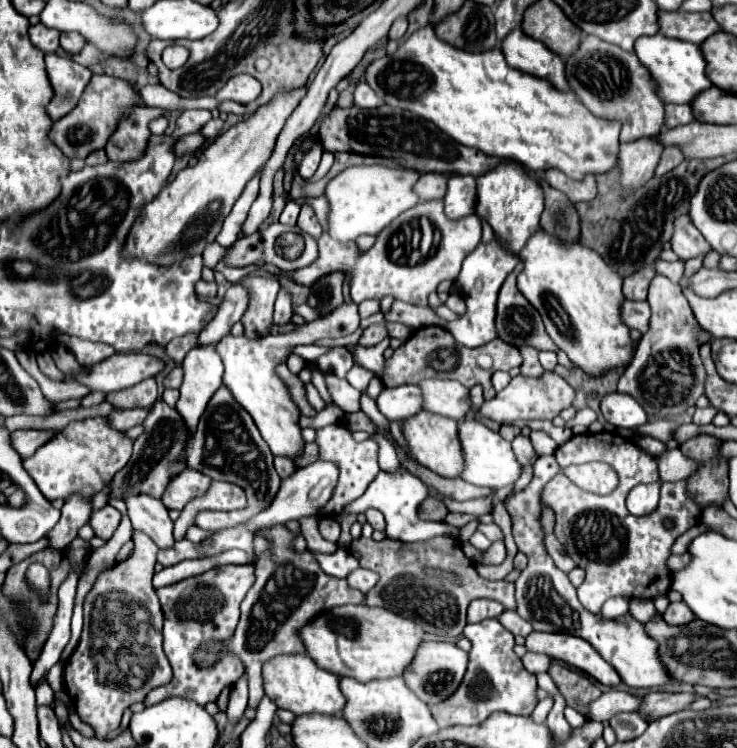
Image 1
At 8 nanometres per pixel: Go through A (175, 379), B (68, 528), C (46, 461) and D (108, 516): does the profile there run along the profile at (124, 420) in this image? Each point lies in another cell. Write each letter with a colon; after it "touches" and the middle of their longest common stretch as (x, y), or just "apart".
A: apart
B: apart
C: touches (113, 426)
D: apart

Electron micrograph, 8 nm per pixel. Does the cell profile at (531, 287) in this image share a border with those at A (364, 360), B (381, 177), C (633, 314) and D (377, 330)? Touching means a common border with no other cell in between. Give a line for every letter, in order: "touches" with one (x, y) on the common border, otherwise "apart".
A: apart
B: apart
C: touches (621, 315)
D: apart

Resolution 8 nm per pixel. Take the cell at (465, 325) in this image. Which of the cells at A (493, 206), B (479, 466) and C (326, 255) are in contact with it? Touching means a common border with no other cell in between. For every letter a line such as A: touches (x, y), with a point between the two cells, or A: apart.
A: touches (505, 246)
B: apart
C: touches (464, 259)

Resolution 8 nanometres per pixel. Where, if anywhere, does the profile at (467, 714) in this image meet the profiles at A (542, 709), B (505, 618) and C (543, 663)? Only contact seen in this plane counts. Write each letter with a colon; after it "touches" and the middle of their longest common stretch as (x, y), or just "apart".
A: touches (533, 708)
B: touches (505, 627)
C: touches (526, 669)

